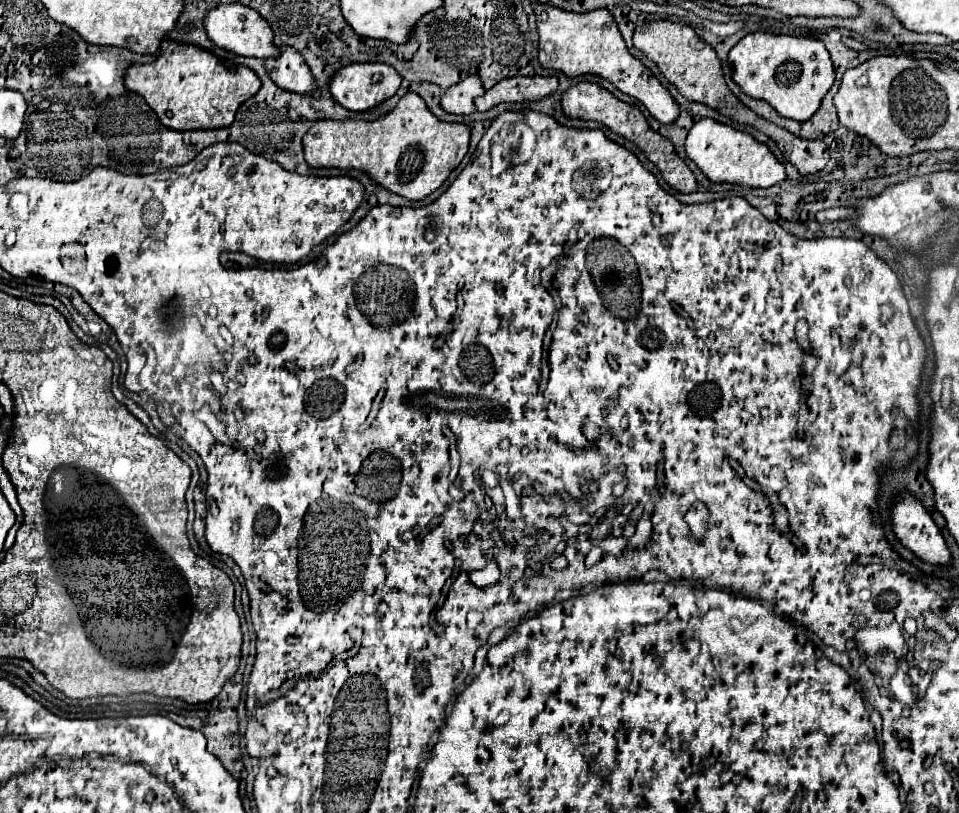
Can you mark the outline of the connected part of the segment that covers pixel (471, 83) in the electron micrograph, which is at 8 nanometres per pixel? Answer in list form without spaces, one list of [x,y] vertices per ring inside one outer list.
[[[469,75],[469,79],[463,79],[461,83],[447,87],[445,95],[441,97],[441,107],[447,113],[469,115],[469,113],[475,113],[473,99],[483,93],[485,93],[485,89],[483,89],[481,79],[477,79],[477,75]]]

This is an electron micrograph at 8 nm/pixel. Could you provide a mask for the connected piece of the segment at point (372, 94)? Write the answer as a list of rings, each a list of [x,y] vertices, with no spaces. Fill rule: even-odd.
[[[349,63],[349,67],[341,67],[333,79],[329,79],[329,91],[337,103],[351,111],[367,111],[381,103],[383,99],[391,97],[401,85],[401,77],[397,71],[385,63]],[[373,75],[381,75],[381,81],[373,81]]]

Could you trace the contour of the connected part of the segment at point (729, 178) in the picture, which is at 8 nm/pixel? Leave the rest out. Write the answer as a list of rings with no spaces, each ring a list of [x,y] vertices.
[[[699,119],[687,135],[687,157],[713,183],[737,183],[747,187],[773,187],[787,179],[785,167],[775,159],[767,145],[755,141],[749,133],[737,131],[715,119]]]

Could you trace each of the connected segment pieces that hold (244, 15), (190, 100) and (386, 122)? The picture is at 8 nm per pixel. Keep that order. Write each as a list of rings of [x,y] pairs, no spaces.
[[[221,3],[205,13],[203,23],[205,23],[205,31],[207,31],[209,39],[217,47],[233,51],[237,55],[259,57],[259,59],[277,55],[277,47],[273,43],[273,31],[271,31],[269,23],[265,23],[265,19],[261,19],[261,15],[257,11],[253,11],[251,7],[245,7],[241,3],[227,3],[227,5]]]
[[[165,39],[153,63],[133,63],[125,69],[125,87],[141,95],[165,127],[185,131],[231,125],[237,107],[259,91],[261,79],[243,65],[229,69],[211,51],[203,51],[197,45]]]
[[[405,93],[399,103],[375,121],[319,119],[303,135],[305,161],[311,167],[361,169],[381,187],[419,201],[439,189],[469,149],[469,127],[437,119],[417,93]]]

